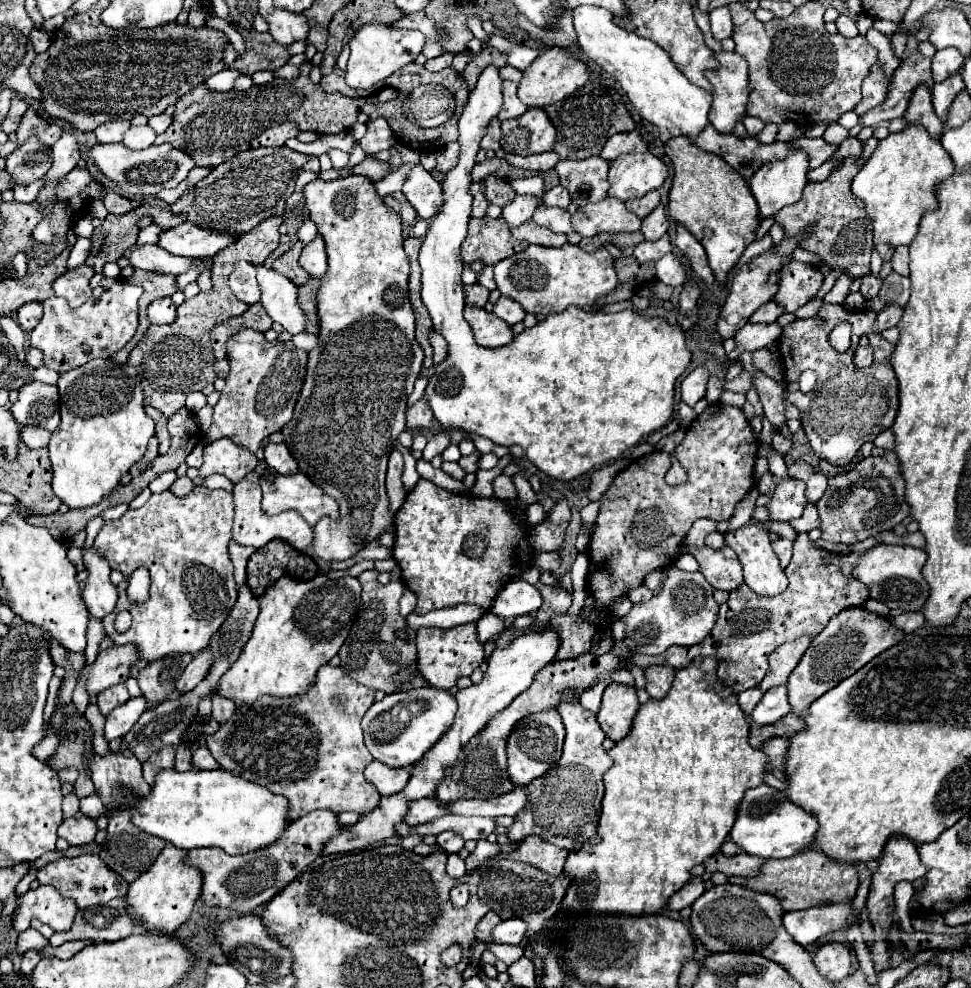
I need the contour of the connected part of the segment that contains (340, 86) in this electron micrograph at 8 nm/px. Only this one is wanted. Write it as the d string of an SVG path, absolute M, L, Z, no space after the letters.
M334 67L332 73L324 75L322 81L320 81L322 89L326 93L342 93L346 97L366 97L366 91L364 89L350 89L344 81L344 71L340 71L338 67Z

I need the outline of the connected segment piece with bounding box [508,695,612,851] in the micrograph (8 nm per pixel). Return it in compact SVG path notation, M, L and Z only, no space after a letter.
M570 695L558 707L558 713L566 727L564 753L554 769L540 779L534 779L528 785L530 797L526 809L516 815L514 825L508 829L508 837L518 843L528 835L540 835L546 841L554 841L558 847L566 847L568 851L580 849L588 837L596 837L596 823L600 813L600 799L604 795L602 775L612 767L608 753L602 749L602 741L606 739L600 729L596 715L582 709L576 699Z

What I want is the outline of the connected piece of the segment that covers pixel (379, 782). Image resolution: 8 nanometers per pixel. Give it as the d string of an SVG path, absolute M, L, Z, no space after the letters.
M372 761L366 769L364 775L370 783L376 785L376 789L382 795L394 795L396 791L402 791L410 779L410 771L406 769L390 769L382 765L380 761Z

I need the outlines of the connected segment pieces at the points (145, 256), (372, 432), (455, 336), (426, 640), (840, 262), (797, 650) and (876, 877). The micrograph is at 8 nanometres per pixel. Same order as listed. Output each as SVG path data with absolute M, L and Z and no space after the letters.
M144 245L138 247L132 257L130 265L144 269L144 271L154 271L154 273L164 273L164 275L182 275L190 267L200 267L200 269L212 269L212 259L188 259L188 257L176 257L172 253L166 253L158 245Z
M348 175L344 179L334 179L330 183L326 181L310 181L304 187L304 205L310 211L310 219L316 223L318 233L324 237L326 243L326 253L328 253L328 271L326 277L322 277L322 287L318 291L318 315L320 315L320 345L316 349L312 349L308 353L308 373L306 373L306 381L302 387L302 395L294 407L294 417L290 423L286 423L282 427L284 433L284 443L288 445L292 457L298 461L298 467L304 475L308 475L308 479L312 483L316 483L326 495L334 497L338 507L340 507L340 521L332 521L332 519L322 519L318 521L318 525L314 527L314 551L320 559L324 561L344 561L350 559L352 555L356 555L360 549L364 549L370 541L374 541L380 533L386 531L386 527L392 523L392 513L388 511L388 497L386 497L386 489L384 489L384 475L386 475L386 461L390 451L394 449L394 443L398 439L398 435L404 431L404 411L406 411L406 399L414 389L414 381L422 369L422 349L418 345L418 341L414 339L414 313L410 307L410 299L408 299L408 257L402 249L402 219L398 217L398 213L394 213L392 209L388 209L382 201L382 197L376 193L374 183L368 177L362 175Z
M490 65L482 71L460 115L460 161L446 173L442 183L444 205L426 233L418 257L422 267L422 301L432 317L434 329L438 329L448 343L448 355L442 363L434 365L434 375L430 377L424 395L436 421L444 429L460 429L470 437L480 435L502 447L518 445L542 473L558 481L572 481L590 469L598 469L618 459L650 433L668 423L674 409L674 383L686 371L690 351L684 343L684 331L668 325L664 317L646 319L632 311L586 313L574 305L562 313L548 315L532 329L524 329L506 347L488 349L474 341L472 329L462 317L466 303L460 279L464 269L460 245L466 237L466 225L472 211L472 195L468 195L470 171L476 163L480 139L486 135L488 123L498 115L500 109L502 79L498 75L498 67Z
M458 625L452 629L420 629L416 633L416 647L418 647L418 671L422 673L424 681L430 687L438 689L452 689L460 677L468 677L474 669L480 667L484 661L484 647L476 637L476 625Z
M870 137L864 143L864 151L860 157L848 157L840 163L838 169L832 171L828 179L820 183L808 183L798 203L788 205L774 215L776 225L784 227L786 237L804 235L798 247L816 253L832 271L844 271L850 277L864 277L866 273L870 273L870 253L874 249L872 221L868 219L868 213L856 205L856 197L850 189L850 183L858 169L862 169L862 163L866 163L868 157L874 153L876 145L878 139Z
M802 635L802 637L798 637L798 639L790 641L790 643L780 645L770 657L770 669L768 669L766 677L760 683L760 689L768 691L772 687L784 685L788 681L788 675L792 673L792 669L798 665L802 655L810 647L810 643L812 643L812 637Z
M894 835L888 839L880 859L878 859L878 871L872 875L872 885L870 885L870 893L868 893L868 901L866 901L866 909L868 909L868 915L870 915L870 921L874 925L874 931L876 931L876 937L874 937L874 943L870 947L870 953L872 953L872 961L874 961L874 969L876 971L882 971L882 969L888 969L888 943L886 943L886 931L888 927L894 923L894 917L892 917L892 895L894 895L894 885L898 881L916 881L920 877L926 875L926 867L920 863L920 857L918 857L918 851L916 851L916 843L904 835Z

